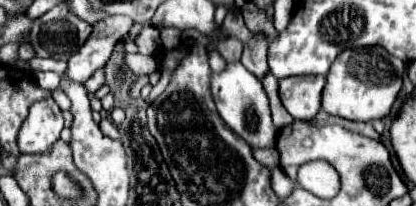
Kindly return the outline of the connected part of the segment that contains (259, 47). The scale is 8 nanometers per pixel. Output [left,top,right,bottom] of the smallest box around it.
[242,33,268,79]

